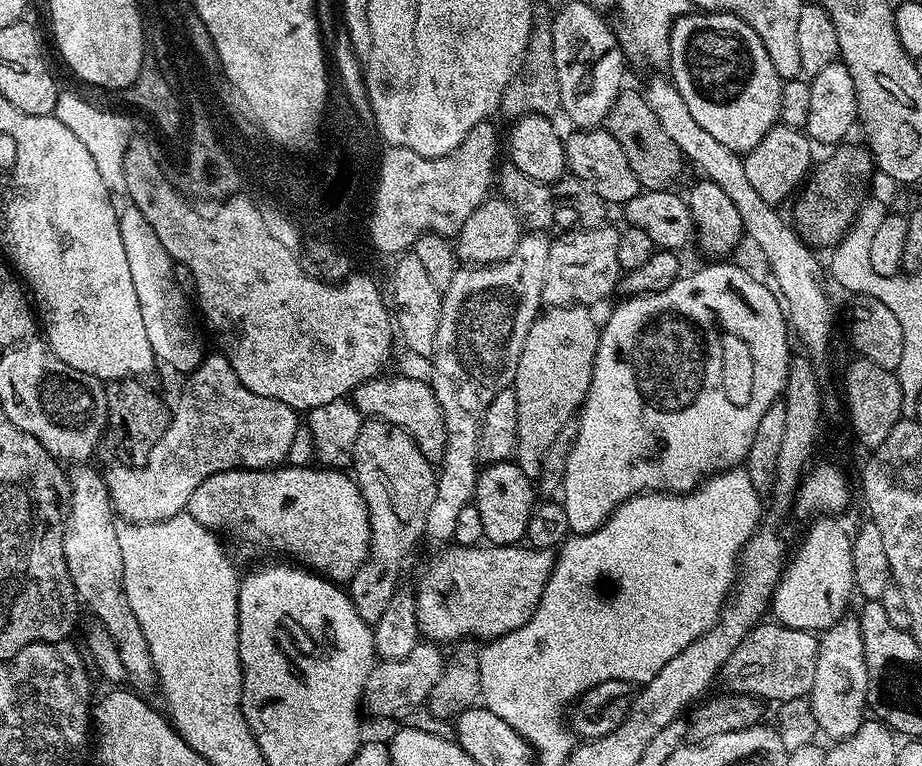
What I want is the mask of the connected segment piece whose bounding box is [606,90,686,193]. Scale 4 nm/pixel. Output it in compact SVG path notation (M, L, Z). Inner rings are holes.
M622 90L608 112L606 130L614 138L618 138L618 146L626 154L626 162L630 162L630 170L634 170L634 178L638 178L641 189L649 193L663 192L671 189L672 184L680 176L680 171L686 168L685 161L680 155L678 146L670 142L666 130L658 126L658 118L646 102L643 91L628 92Z

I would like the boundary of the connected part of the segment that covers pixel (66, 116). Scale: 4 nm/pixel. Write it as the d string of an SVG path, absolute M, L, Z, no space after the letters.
M68 90L61 91L54 115L62 122L62 126L66 126L66 130L71 130L82 141L82 146L86 146L109 193L123 195L126 188L125 152L134 136L131 122L124 115L98 108Z

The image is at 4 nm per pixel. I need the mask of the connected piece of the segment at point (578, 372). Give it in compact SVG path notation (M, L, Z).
M548 308L543 314L537 315L536 321L530 326L530 334L526 334L526 342L522 346L522 358L518 358L514 385L518 398L518 442L514 463L526 476L533 478L539 477L546 454L557 447L556 439L563 434L564 427L568 423L571 425L577 419L590 390L592 371L596 365L596 351L600 345L600 328L586 326L586 318L584 326L564 324L571 322L572 319L565 308Z

